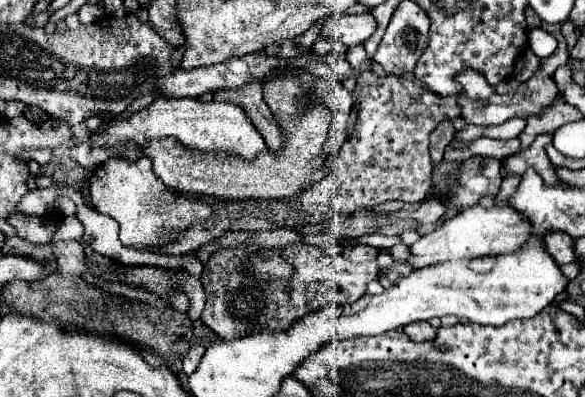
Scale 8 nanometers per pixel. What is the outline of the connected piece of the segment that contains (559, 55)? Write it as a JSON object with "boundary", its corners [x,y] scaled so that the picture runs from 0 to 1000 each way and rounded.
{"boundary":[[[945,68],[938,73],[938,81],[952,98],[954,116],[950,128],[926,149],[926,169],[923,179],[903,199],[899,209],[889,209],[885,229],[875,234],[875,239],[848,239],[848,244],[838,244],[834,254],[821,254],[824,264],[810,264],[810,254],[793,254],[793,244],[786,244],[786,264],[793,264],[790,275],[790,295],[797,300],[797,310],[814,310],[814,315],[855,315],[862,305],[872,305],[879,295],[892,295],[892,300],[903,300],[909,290],[923,290],[933,270],[940,270],[950,249],[954,249],[954,219],[950,209],[944,204],[944,179],[950,179],[961,161],[961,154],[973,149],[969,131],[969,111],[959,83],[956,68]]]}

